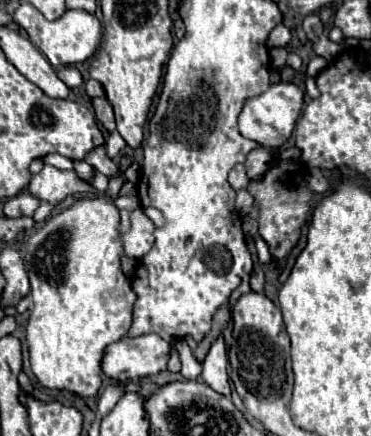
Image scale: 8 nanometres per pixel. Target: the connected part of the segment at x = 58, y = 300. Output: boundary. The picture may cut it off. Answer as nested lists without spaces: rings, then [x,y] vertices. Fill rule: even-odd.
[[[111,177],[109,189],[97,199],[81,199],[73,207],[53,215],[45,225],[29,237],[25,245],[27,273],[31,281],[33,311],[27,323],[27,345],[31,355],[31,371],[47,389],[71,391],[81,399],[95,397],[101,387],[101,361],[107,345],[127,335],[131,327],[131,309],[137,299],[131,279],[121,271],[123,245],[119,237],[119,209],[113,205],[123,177]]]

